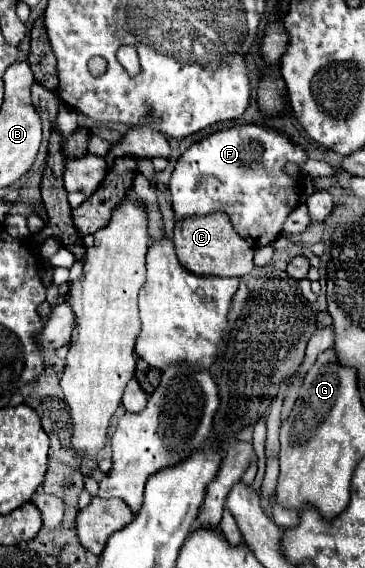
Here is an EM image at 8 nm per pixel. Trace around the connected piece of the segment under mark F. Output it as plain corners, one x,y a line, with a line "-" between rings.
255,124
233,126
205,136
181,154
175,164
169,182
175,218
225,212
235,232
247,240
251,248
267,246
281,234
285,218
299,204
301,196
301,178
287,176
283,166
287,162
303,164
305,160
307,152
301,146
275,130

